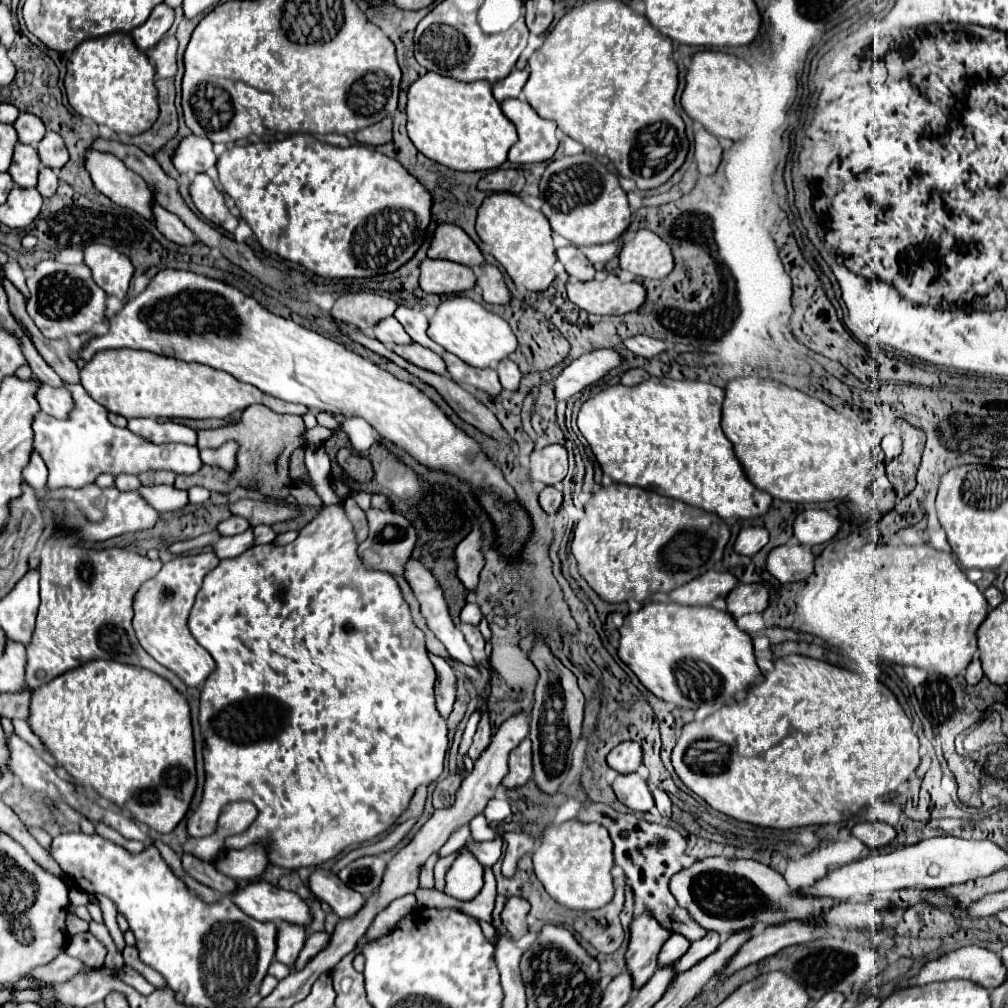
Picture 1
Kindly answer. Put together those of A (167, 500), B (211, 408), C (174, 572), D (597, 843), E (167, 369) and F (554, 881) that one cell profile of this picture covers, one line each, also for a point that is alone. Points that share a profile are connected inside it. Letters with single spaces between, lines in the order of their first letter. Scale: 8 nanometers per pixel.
A
B E
C
D F

